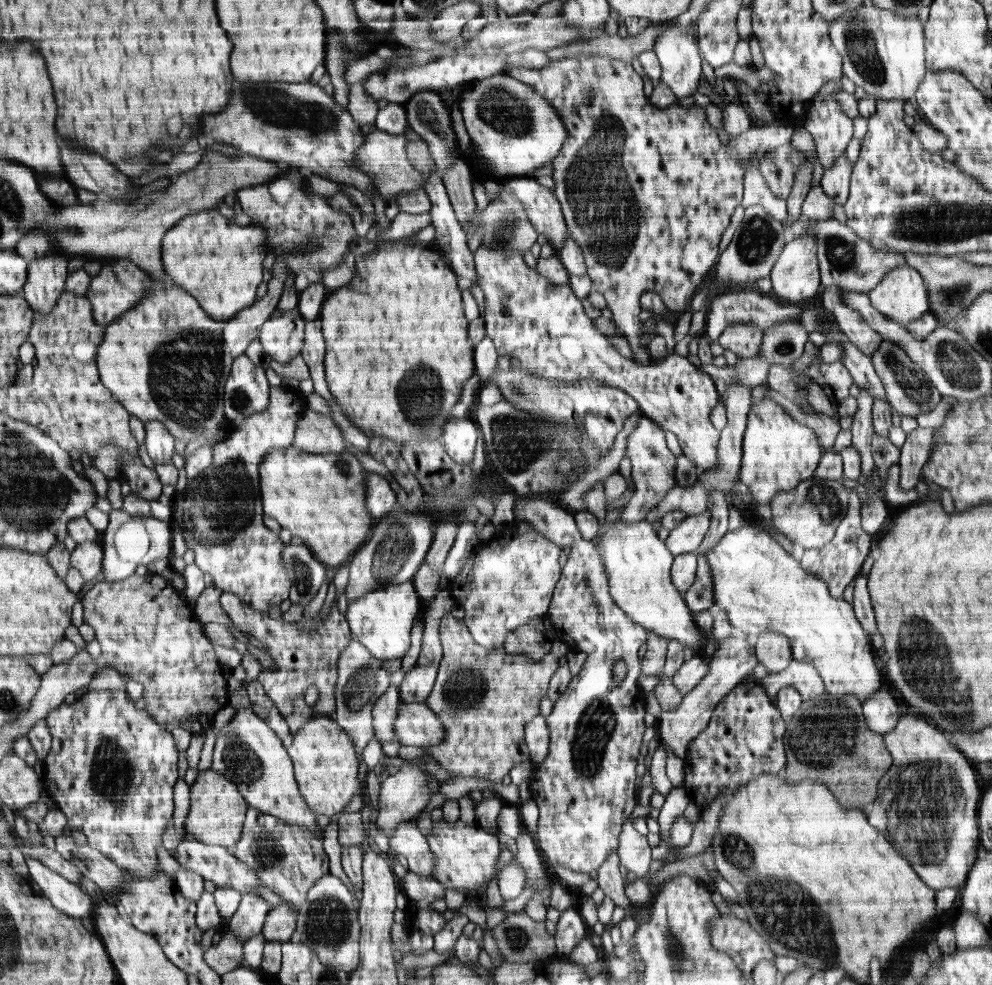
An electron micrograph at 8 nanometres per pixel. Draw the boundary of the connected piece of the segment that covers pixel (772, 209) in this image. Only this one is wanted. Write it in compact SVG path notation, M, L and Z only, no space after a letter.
M749 167L745 175L744 201L741 202L742 208L748 206L761 206L765 212L770 213L776 220L788 220L788 205L782 198L776 197L770 187L766 185L764 176L756 170Z

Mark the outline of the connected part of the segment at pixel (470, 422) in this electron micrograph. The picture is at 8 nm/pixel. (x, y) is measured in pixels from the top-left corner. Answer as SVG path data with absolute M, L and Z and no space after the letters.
M471 417L466 419L451 419L443 427L441 439L445 451L458 465L468 465L474 458L474 448L478 440L477 423Z

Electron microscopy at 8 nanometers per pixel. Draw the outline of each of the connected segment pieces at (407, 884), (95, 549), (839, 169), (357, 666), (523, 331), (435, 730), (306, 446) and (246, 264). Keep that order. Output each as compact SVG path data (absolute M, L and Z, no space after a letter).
M408 870L401 883L401 890L412 904L420 902L434 902L443 900L446 894L446 887L436 881L436 879L418 876L418 874Z
M77 543L71 552L71 566L79 570L85 579L85 590L90 588L100 578L102 572L102 543Z
M846 153L842 155L832 169L824 169L820 186L836 205L843 205L848 199L853 168L846 158Z
M352 639L338 661L339 678L336 682L336 706L334 720L356 741L360 753L370 742L375 732L372 723L372 708L376 700L392 685L391 673L384 670L382 662L372 657L366 646Z
M480 246L474 254L478 284L484 293L482 319L485 321L487 335L492 339L498 356L506 356L511 362L509 371L516 368L526 370L532 377L565 384L591 379L607 386L627 391L640 403L642 415L652 419L665 431L672 432L679 440L684 456L693 462L697 470L705 471L718 465L718 441L721 431L711 421L710 412L719 402L719 392L713 379L692 364L687 357L672 354L661 363L640 365L618 353L612 342L600 334L592 320L584 312L582 302L574 296L575 291L568 285L557 285L544 275L526 266L523 254L509 254L508 248L502 251Z
M426 702L401 703L394 731L396 739L404 746L438 746L446 738L443 722Z
M312 409L305 410L304 416L300 418L295 443L296 448L312 454L336 454L347 450L343 436L333 420Z
M212 208L188 214L175 224L163 239L162 261L164 270L173 282L197 299L213 319L228 321L257 301L256 288L262 282L262 260L267 254L264 230L236 226L233 218L228 219Z

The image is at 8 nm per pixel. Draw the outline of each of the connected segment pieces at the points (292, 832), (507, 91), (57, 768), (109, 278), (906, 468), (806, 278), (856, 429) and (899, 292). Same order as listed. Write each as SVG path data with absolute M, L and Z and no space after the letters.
M249 805L248 810L246 810L240 840L231 847L231 850L239 860L243 860L248 867L252 867L256 871L262 885L268 887L275 902L290 903L300 907L306 900L308 891L314 886L314 883L322 876L329 874L329 858L324 852L322 841L322 839L316 839L310 830L306 830L302 826L286 824L284 820L280 820L280 818L271 814L264 814L258 808Z
M500 71L488 78L464 83L458 100L471 146L479 162L493 179L527 176L551 162L567 141L567 130L559 112L542 95Z
M86 689L86 693L79 699L70 699L63 702L55 711L51 711L46 717L46 725L52 735L52 742L50 750L47 756L44 758L46 763L46 770L41 777L43 788L50 792L54 797L54 800L58 806L58 809L62 811L67 818L67 825L73 830L82 830L86 835L88 845L101 852L101 854L122 870L133 876L140 876L140 878L152 878L156 872L158 872L158 846L162 846L162 834L166 832L166 826L170 824L170 820L173 818L174 801L173 792L176 780L178 780L178 752L174 748L174 742L172 738L162 738L164 732L162 727L156 725L156 722L149 718L149 715L142 710L136 710L134 701L130 702L126 698L126 692L124 690L89 690Z
M114 260L114 262L102 264L99 273L90 282L90 288L86 294L86 298L92 303L94 321L107 326L120 314L134 308L136 302L140 302L148 294L150 280L152 277L144 273L144 270L131 260Z
M920 427L908 433L906 440L900 449L898 464L900 467L900 478L898 486L900 490L908 492L915 488L921 480L921 473L924 463L928 461L932 450L932 439L934 439L934 429L932 427Z
M807 231L804 235L789 238L769 276L772 281L771 290L774 292L774 296L778 296L784 302L797 303L816 296L822 290L822 284L815 237Z
M860 388L857 398L857 412L853 416L851 425L851 444L854 444L856 452L860 454L861 476L872 476L875 468L874 456L872 456L872 435L874 422L872 418L873 399L866 389Z
M908 265L890 270L870 291L871 305L900 326L908 326L931 308L922 275Z

